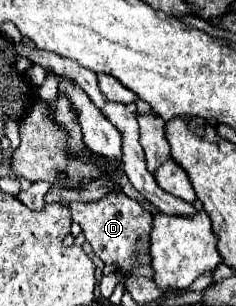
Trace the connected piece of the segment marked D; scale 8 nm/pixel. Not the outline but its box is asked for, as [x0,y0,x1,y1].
[68,193,154,279]

